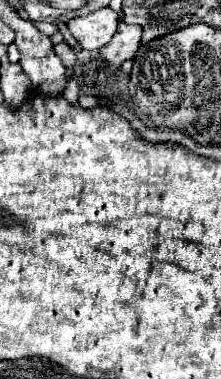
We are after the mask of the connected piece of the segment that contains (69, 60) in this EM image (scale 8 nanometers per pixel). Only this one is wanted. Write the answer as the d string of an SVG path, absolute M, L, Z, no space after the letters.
M66 42L54 44L54 50L56 50L56 54L60 56L60 60L62 60L62 64L64 64L66 68L72 68L72 66L76 64L76 54L74 54L74 50L72 50Z

